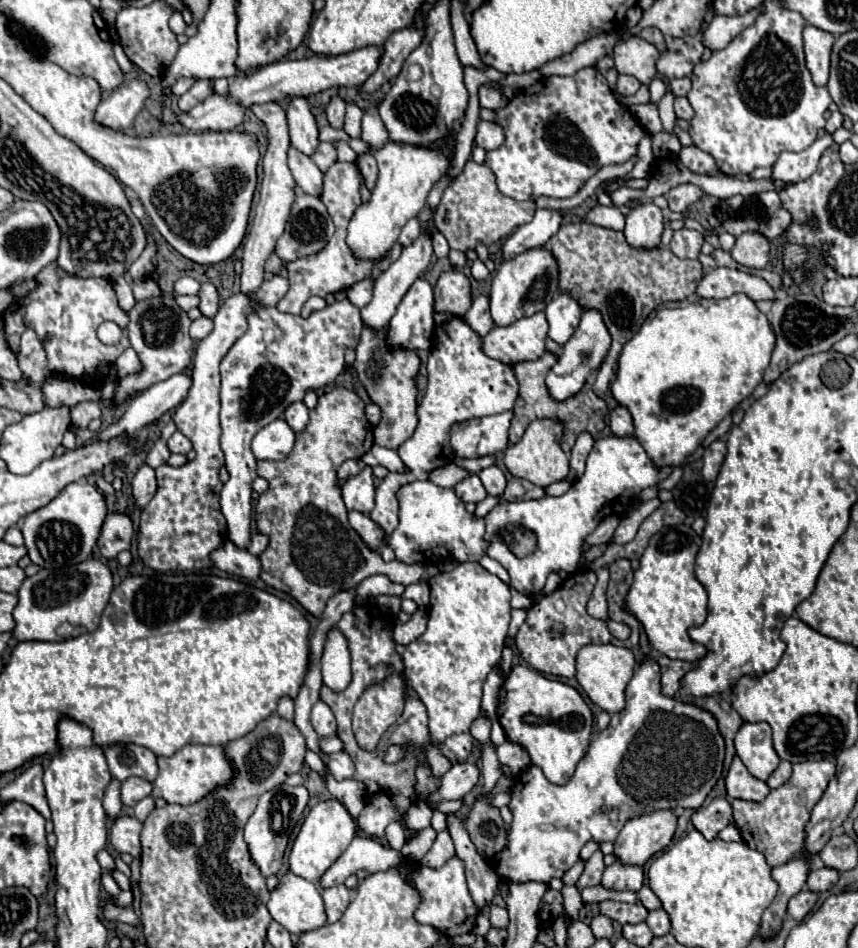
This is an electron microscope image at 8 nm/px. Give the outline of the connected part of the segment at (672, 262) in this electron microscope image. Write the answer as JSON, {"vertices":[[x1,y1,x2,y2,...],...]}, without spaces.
{"vertices":[[580,222,580,224,562,224,562,228,544,244,544,248,550,248,550,252,554,252,554,256,558,256,558,266,560,266,560,290,570,292,584,308,596,308,602,312,604,324,612,336,612,346,602,362,602,366,596,372,596,380,594,380,594,392,598,396,604,396,610,384,610,378,614,376,614,368,618,364,620,358,620,350,622,346,640,330,640,326,644,324,644,320,648,318,648,314,662,302,668,300,686,300,688,296,692,296,700,284,700,280,704,278,704,270,700,260,682,260,678,256,674,256,670,252,670,248,666,246,658,246,652,250,644,250,644,248,634,248,626,242,622,232,614,232,596,224,588,224,588,222]]}

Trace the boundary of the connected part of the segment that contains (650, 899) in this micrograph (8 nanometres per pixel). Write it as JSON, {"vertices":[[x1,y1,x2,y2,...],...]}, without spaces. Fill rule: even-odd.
{"vertices":[[642,886,642,888,636,892,636,896,638,896,638,900,640,900,648,910,656,910,656,908,662,906,662,902,658,900,658,896,656,896,648,886]]}

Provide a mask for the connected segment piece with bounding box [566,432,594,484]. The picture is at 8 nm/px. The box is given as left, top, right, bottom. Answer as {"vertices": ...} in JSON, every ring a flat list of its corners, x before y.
{"vertices":[[582,432,582,434,576,438,576,444,574,444,572,452,570,452,570,469,566,478,571,484,576,482,580,476,582,476,584,464,586,464,586,458,588,458,592,446,594,446,594,438,592,438,590,432]]}

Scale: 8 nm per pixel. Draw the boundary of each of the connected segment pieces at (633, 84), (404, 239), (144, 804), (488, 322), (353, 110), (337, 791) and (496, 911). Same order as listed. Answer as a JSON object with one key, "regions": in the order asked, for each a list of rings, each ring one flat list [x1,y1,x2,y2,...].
{"regions":[[[618,76,618,82,616,82,616,90,622,94,622,96,632,96,636,94,640,88,640,82,634,78,634,76]],[[412,218,412,220,408,220,404,226,402,226,402,232,400,232,400,244,402,246,406,246,406,244,410,244,410,240,414,240,414,236,418,236,418,232,420,232,420,222,418,222,418,218]],[[148,796,148,798,144,798,144,800,140,800,136,806,134,806,135,817,138,818,140,822,144,822,152,808,154,808,154,800,152,800,150,796]],[[478,296,474,298,472,302,472,308,466,312,464,320,480,334,480,336,486,336,496,324,490,316,490,300,488,296]],[[348,104,346,118,344,118,344,132,346,134,360,134,360,120,362,120,362,110,356,104]],[[324,768,324,780,326,780,326,788,328,792,340,800,346,810,356,818,360,814,360,810,364,808,366,800,368,800,368,794,366,794,366,784,360,782,360,780,354,780,354,778,348,778,348,780,336,780,328,768]],[[490,906,490,924,492,924,492,928,506,928,506,924,508,924,506,908]]]}

